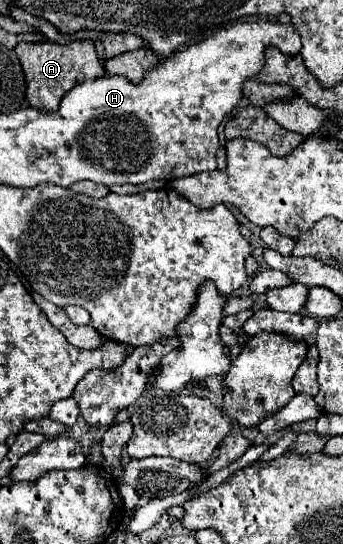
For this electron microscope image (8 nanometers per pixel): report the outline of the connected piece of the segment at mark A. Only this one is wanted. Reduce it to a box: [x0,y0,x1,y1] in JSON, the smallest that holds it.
[16,41,106,113]

